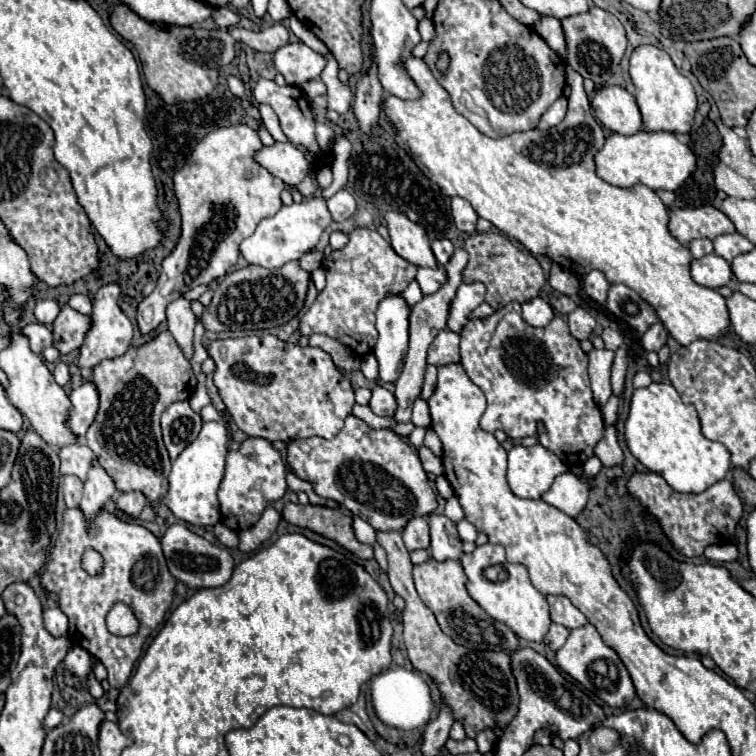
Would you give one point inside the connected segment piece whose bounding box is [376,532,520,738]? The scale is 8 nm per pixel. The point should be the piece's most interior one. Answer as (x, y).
(479, 687)

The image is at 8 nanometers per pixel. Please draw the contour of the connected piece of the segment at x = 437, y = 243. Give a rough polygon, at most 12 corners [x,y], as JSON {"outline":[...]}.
{"outline":[[434,240],[432,252],[440,266],[454,254],[450,240]]}

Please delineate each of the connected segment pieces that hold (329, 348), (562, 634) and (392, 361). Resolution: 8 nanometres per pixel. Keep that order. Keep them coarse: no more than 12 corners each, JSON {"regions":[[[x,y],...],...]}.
{"regions":[[[322,334],[310,336],[346,374],[360,370],[360,358],[344,344]],[[552,624],[544,642],[556,652],[564,646],[568,628]],[[400,294],[378,304],[372,352],[380,378],[396,382],[408,350],[410,306]]]}

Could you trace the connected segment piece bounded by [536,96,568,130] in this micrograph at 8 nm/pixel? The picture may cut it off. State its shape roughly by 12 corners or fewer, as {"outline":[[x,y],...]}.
{"outline":[[560,98],[542,114],[536,128],[560,124],[566,116],[566,100]]}

